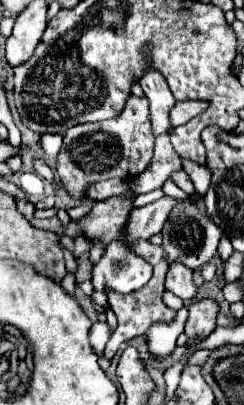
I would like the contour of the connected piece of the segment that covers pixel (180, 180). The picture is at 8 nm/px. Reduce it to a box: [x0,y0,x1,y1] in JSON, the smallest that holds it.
[171,171,195,194]

